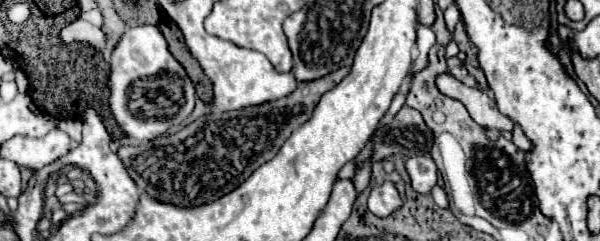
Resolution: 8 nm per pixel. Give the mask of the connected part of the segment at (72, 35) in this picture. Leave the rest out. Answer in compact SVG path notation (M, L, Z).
M81 18L70 23L67 30L61 30L59 36L66 44L74 41L84 41L90 44L98 43L101 47L105 46L107 40L107 37L100 28L93 26Z

